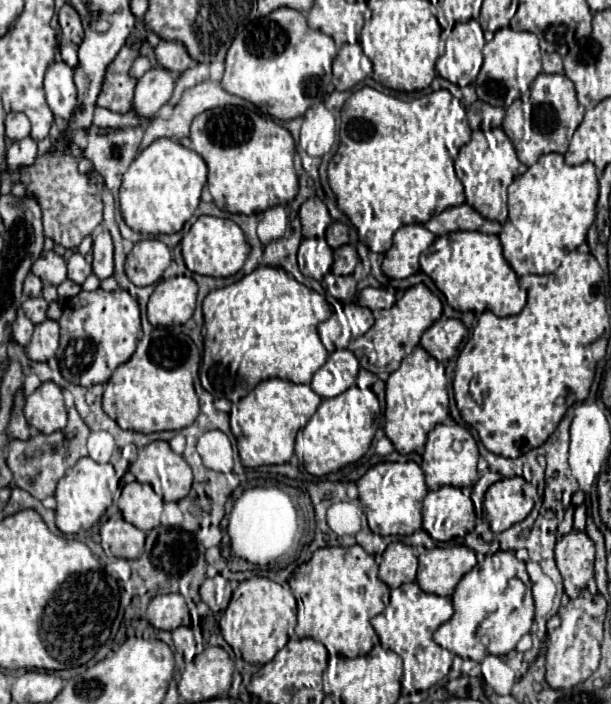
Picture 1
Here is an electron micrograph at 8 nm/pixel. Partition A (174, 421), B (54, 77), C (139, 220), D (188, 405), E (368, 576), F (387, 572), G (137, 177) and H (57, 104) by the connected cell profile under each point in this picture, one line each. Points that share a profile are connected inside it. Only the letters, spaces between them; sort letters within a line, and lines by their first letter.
A D
B H
C G
E
F

